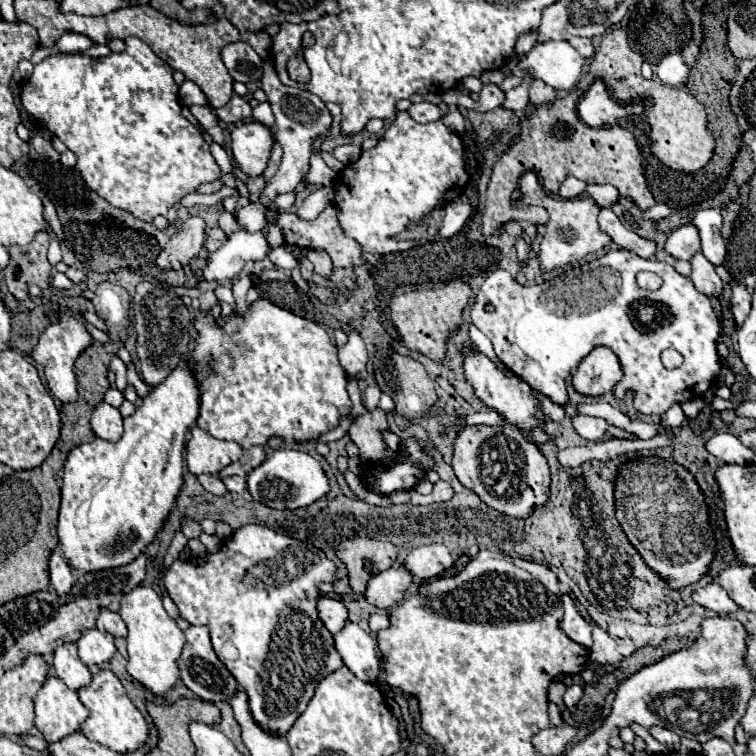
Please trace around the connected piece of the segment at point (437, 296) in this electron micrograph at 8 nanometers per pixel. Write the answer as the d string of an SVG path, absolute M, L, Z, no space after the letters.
M450 282L440 290L426 290L426 292L406 292L394 296L390 302L392 322L398 328L404 344L410 350L418 350L432 360L442 360L446 352L446 336L448 332L456 330L462 322L462 310L468 304L472 290L464 282Z

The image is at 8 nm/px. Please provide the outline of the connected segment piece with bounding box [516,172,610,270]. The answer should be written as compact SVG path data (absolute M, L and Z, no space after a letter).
M526 172L520 180L520 190L522 190L522 200L518 200L516 204L536 204L536 206L544 206L550 214L548 220L548 230L544 232L544 238L540 242L540 254L538 260L542 264L544 270L552 270L556 266L564 266L564 264L574 265L576 261L582 260L588 254L598 252L600 248L604 248L610 242L610 236L606 236L600 228L598 228L598 212L600 208L596 206L596 202L592 198L574 198L574 200L562 200L562 198L550 198L534 172Z

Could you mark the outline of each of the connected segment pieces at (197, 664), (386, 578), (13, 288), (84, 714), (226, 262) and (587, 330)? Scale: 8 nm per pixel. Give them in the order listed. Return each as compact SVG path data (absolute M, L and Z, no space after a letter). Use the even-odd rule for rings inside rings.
M190 626L190 628L184 630L184 634L186 634L186 644L184 644L184 650L178 658L178 668L180 668L182 682L202 700L208 700L208 702L226 700L228 702L238 692L238 686L236 686L234 676L216 658L214 650L212 650L212 644L210 644L208 628L206 626Z
M402 564L388 568L372 576L372 580L368 580L364 598L368 600L368 604L374 604L376 608L386 610L392 604L396 604L398 600L402 600L404 590L408 588L410 582L412 582L412 574Z
M38 232L34 240L26 246L10 246L10 264L4 268L4 278L10 294L16 300L28 296L26 282L38 284L42 290L48 288L48 280L52 276L52 266L46 258L48 252L48 234Z
M54 674L48 676L40 692L34 696L34 710L36 728L48 742L56 742L76 732L88 718L88 710L80 702L78 694Z
M234 232L226 244L206 256L206 266L200 272L200 282L232 280L246 260L262 260L268 252L266 236L262 232Z
M612 250L598 260L572 268L570 274L562 272L534 286L522 286L510 272L496 270L478 290L470 318L474 326L492 340L496 356L510 372L562 406L568 402L566 376L570 376L572 368L596 346L608 346L620 360L624 376L616 384L614 396L624 400L626 390L638 392L642 414L664 414L674 404L674 392L676 404L702 396L714 384L720 370L716 350L720 322L708 296L698 292L692 280L678 274L670 264L644 260L628 250ZM642 270L660 274L664 280L660 290L648 292L638 286L636 274ZM640 300L668 302L668 320L654 328L638 328L630 312L632 304ZM666 348L674 348L684 356L680 368L666 370L662 366L660 354Z

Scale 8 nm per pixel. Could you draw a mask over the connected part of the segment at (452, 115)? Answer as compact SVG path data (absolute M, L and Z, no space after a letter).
M459 111L446 113L441 121L458 134L465 132L464 118Z

